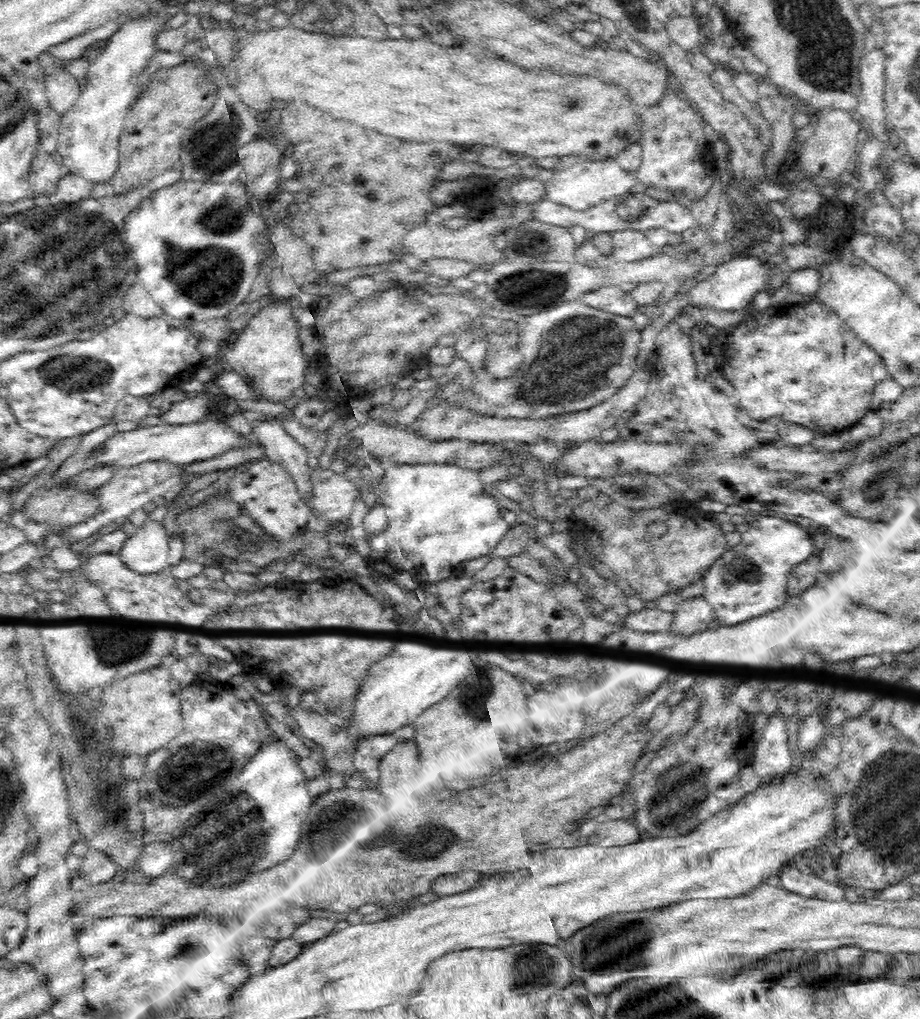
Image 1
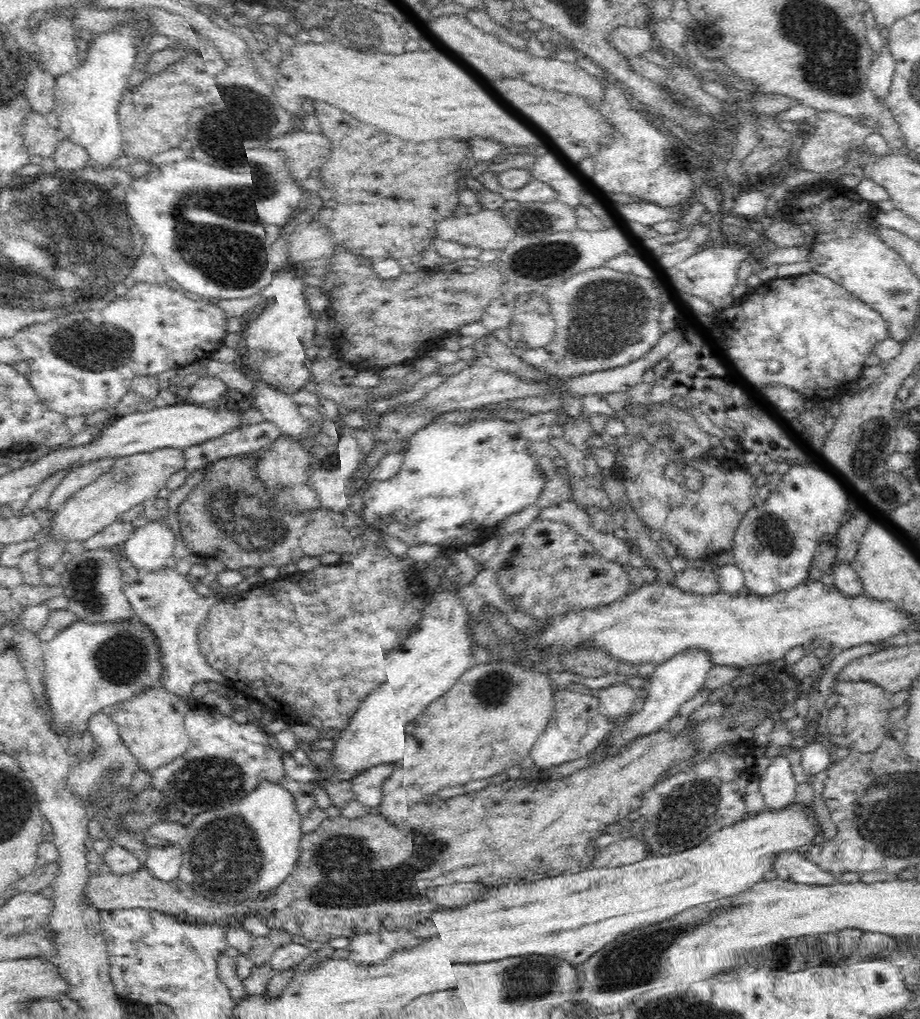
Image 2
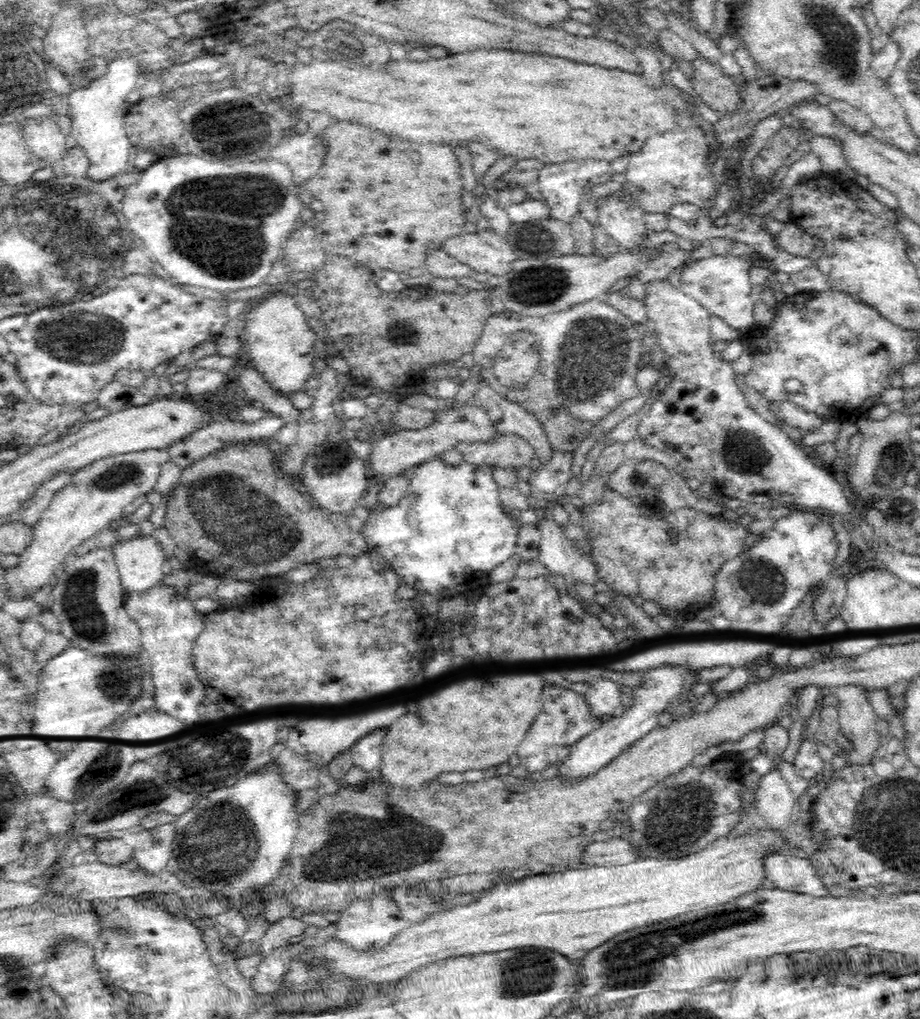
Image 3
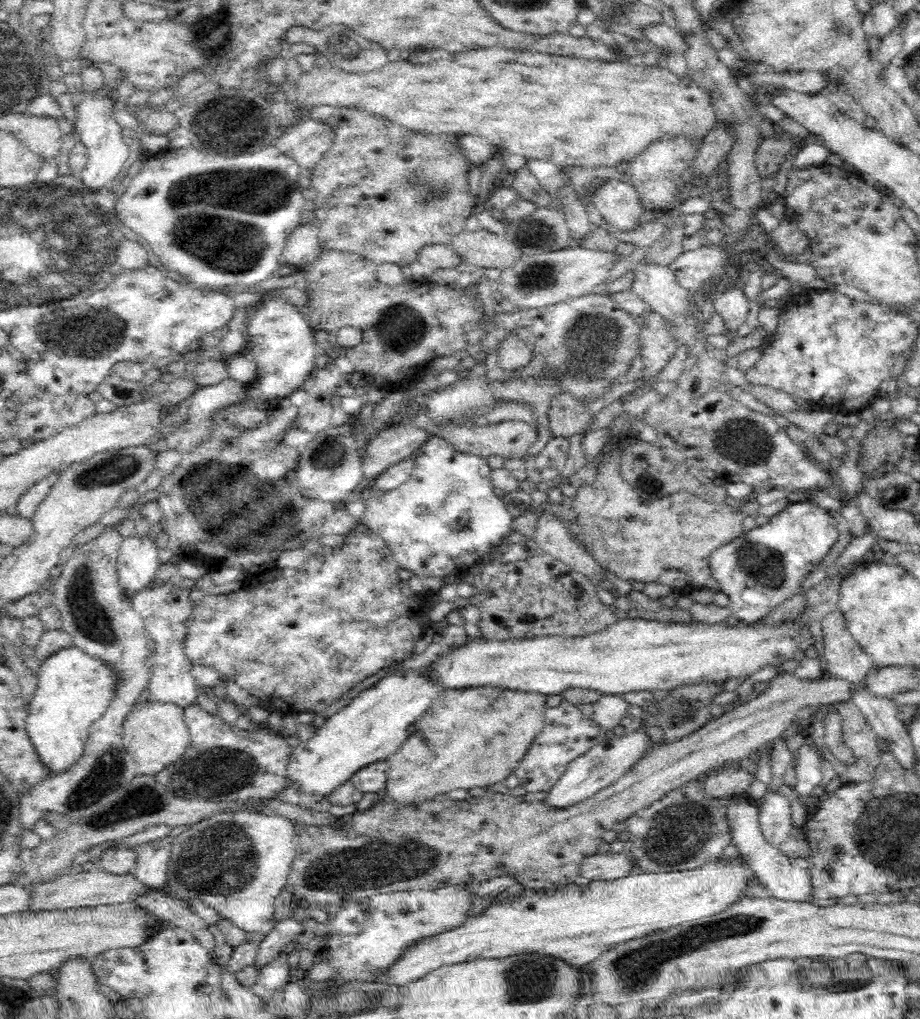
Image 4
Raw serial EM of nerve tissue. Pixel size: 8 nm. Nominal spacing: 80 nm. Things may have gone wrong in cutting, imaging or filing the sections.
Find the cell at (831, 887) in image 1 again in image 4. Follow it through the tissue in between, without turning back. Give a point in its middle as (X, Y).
(775, 871)

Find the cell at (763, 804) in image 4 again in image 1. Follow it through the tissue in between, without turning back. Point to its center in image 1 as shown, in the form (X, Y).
(772, 755)

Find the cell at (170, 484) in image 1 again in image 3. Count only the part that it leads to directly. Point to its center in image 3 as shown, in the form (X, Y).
(100, 493)

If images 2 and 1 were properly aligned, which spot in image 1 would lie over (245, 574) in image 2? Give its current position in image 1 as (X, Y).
(239, 584)

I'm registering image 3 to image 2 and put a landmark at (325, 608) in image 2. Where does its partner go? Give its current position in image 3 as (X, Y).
(331, 618)

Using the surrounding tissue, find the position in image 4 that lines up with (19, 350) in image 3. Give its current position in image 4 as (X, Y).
(19, 346)

